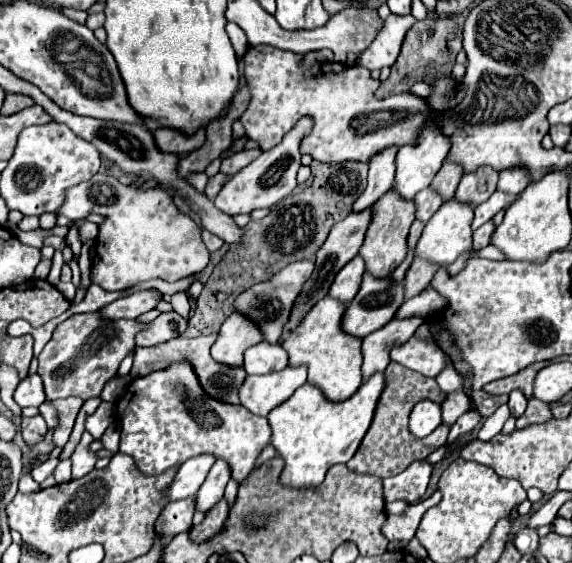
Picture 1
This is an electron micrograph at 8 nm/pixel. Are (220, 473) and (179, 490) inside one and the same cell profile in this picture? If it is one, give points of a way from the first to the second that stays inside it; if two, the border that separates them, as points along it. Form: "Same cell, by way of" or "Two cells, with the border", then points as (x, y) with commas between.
Two cells, with the border (196, 495), (196, 492), (199, 492), (201, 485), (203, 485), (204, 480), (207, 478), (211, 467), (215, 464), (216, 459)

